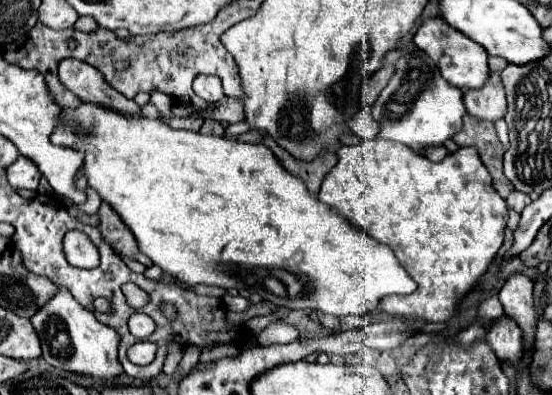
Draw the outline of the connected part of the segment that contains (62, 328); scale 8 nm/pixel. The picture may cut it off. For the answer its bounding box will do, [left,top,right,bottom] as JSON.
[31,287,123,379]

